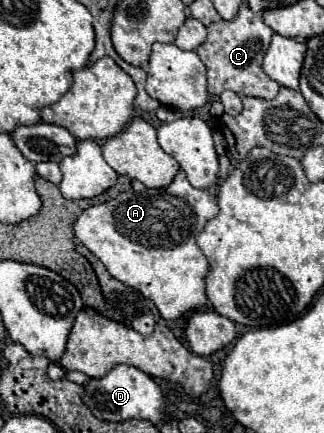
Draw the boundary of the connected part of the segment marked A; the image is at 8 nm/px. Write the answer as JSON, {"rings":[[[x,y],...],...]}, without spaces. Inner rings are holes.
{"rings":[[[179,171],[165,189],[119,193],[107,203],[85,209],[75,221],[75,237],[101,259],[115,279],[151,299],[163,319],[175,321],[207,305],[205,277],[209,273],[209,261],[195,239],[197,223],[201,233],[205,223],[217,213],[215,195],[207,189],[191,187],[185,173]]]}

